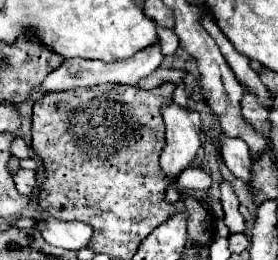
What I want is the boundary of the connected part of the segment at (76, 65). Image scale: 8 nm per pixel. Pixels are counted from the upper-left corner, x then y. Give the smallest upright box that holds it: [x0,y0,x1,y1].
[31,41,163,93]

